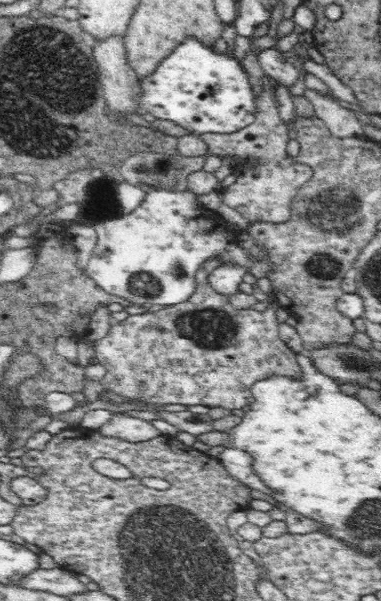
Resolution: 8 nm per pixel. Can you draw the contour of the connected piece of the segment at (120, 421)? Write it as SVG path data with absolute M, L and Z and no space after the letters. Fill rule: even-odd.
M113 414L98 430L103 435L118 437L128 442L144 442L162 434L150 421L128 414Z

